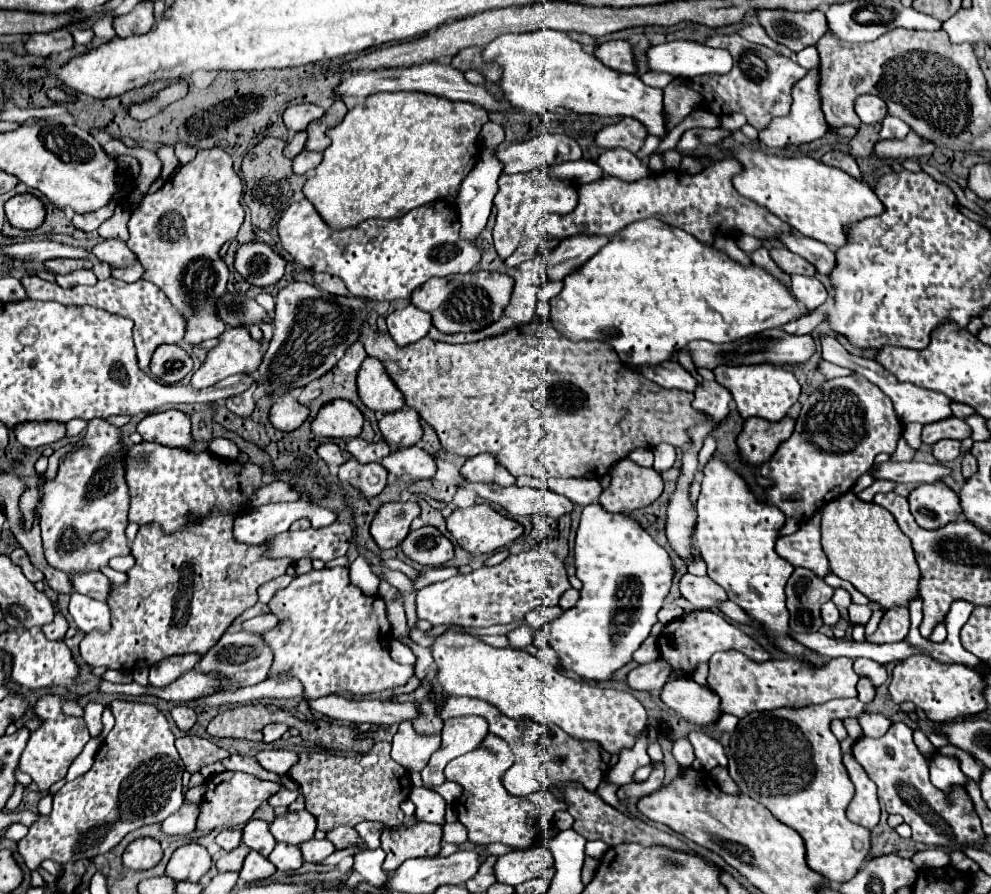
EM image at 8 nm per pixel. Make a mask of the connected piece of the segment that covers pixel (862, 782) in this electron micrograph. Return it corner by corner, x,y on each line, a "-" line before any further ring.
843,754
843,764
849,772
851,782
855,784
855,798
851,800
847,808
847,818
863,828
875,828
879,822
879,798
877,798
877,786
873,780
865,774
861,764
853,760
853,754

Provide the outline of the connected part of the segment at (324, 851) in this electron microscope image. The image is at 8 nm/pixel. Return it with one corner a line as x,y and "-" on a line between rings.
315,838
303,842
299,848
307,862
321,862
323,858
327,858
329,854
335,852
335,848
333,848
333,844
329,844
329,840
315,840

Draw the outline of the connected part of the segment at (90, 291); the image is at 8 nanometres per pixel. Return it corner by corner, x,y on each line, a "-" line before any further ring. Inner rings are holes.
25,274
21,278
23,288
27,290
27,298
31,300
55,300
61,304
75,304
75,306
95,306
95,308
105,308
107,312
113,314
121,314
121,316
129,316
135,322
133,328
133,338
135,338
135,346
137,346
137,358
139,358
139,366
143,372
149,372
149,362
153,352
157,350
157,346
161,344
179,344
185,336
187,330
187,320
185,316
169,302
169,298
151,282
147,280
139,280
133,284
109,278
103,282
97,282
95,286
75,286
69,290
59,288
55,282
47,282
41,280
35,274

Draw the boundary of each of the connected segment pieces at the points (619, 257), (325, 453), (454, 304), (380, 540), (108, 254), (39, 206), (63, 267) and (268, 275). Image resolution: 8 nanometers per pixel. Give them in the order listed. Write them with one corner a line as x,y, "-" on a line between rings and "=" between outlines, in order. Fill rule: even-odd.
657,218
639,220
617,232
617,236
611,236
609,244
587,260
581,270
571,272
563,284
563,290
549,302
553,328
573,342
605,342
623,362
633,366
669,360
693,340
723,344
769,328
781,328
787,322
809,314
807,308
797,304
787,284
773,278
765,268
755,264
743,266
725,252
697,242
697,238
685,230
673,228
=
325,442
325,444
319,444
317,446
317,454
329,464
329,466
341,466
345,464
347,460
351,460
353,456
345,450
341,450
335,442
=
469,272
465,276
447,276
427,280
417,292
413,292
411,304
433,316
433,326
445,334
475,332
497,322
509,304
513,292
513,278
499,272
=
393,502
381,506
371,524
371,536
379,548
397,548
407,538
409,526
419,516
419,512
421,508
415,502
=
109,238
109,240
99,242
93,248
93,254
99,260
103,260
103,262
107,262
111,266
131,266
131,264
137,262
137,258
127,248
127,244
123,240
115,240
115,238
=
33,194
13,196
5,204
5,212
7,212
7,220
11,222
11,226
21,228
21,230
39,228
45,220
45,214
47,214
45,204
=
53,258
53,260
47,260
45,262
45,268
51,270
53,274
69,274
69,272
75,272
75,270
81,270
81,268
93,268
93,262
91,260
67,260
67,258
=
251,240
241,244
235,254
235,270
253,286
273,286
285,274
285,258
269,244

